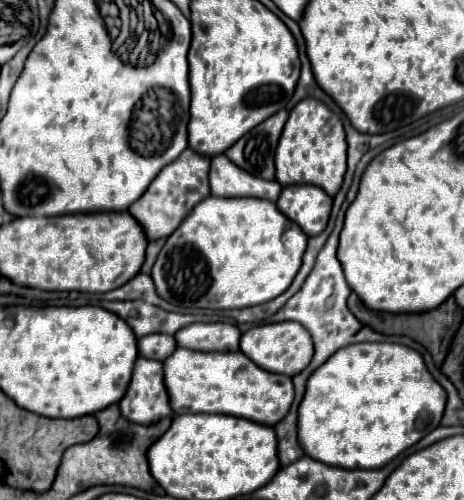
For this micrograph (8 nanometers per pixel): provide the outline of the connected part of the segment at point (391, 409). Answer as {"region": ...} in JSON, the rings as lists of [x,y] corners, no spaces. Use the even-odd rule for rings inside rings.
{"region":[[[365,342],[339,348],[327,364],[315,370],[297,412],[299,444],[303,452],[323,464],[339,468],[381,468],[405,448],[419,442],[439,426],[447,394],[427,372],[419,352],[393,342]]]}

